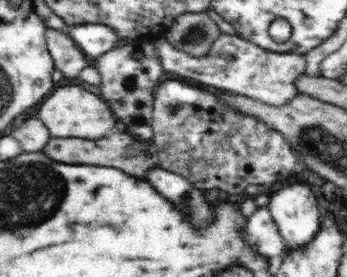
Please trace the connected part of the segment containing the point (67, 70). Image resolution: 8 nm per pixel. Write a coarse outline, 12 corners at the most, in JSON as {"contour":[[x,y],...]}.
{"contour":[[64,30],[45,35],[55,69],[64,79],[93,63]]}

